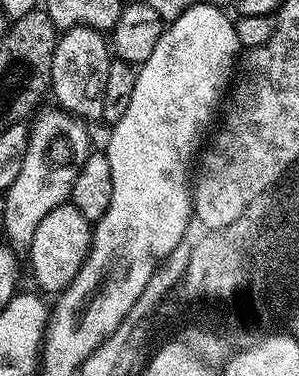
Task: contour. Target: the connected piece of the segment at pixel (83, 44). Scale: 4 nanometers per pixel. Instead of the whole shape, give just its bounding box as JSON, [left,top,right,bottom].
[50,25,113,117]

